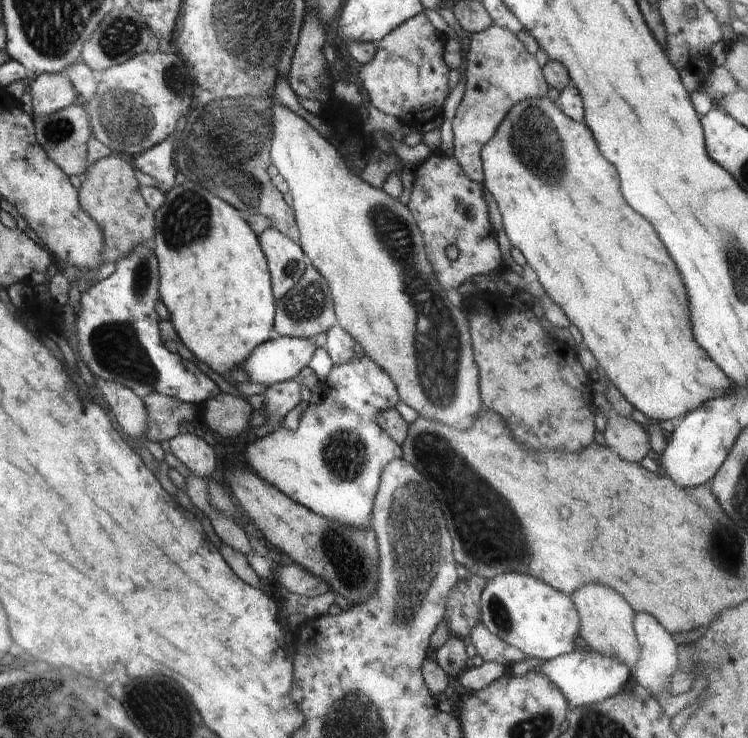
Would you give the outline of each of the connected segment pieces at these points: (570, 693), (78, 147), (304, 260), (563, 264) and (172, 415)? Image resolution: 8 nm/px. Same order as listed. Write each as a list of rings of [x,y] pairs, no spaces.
[[[575,651],[557,656],[552,660],[545,661],[536,670],[539,670],[562,691],[570,704],[570,708],[605,701],[619,695],[633,683],[631,680],[632,672],[625,668],[624,663],[609,655],[588,651]]]
[[[74,103],[74,106],[57,110],[48,116],[35,117],[36,137],[41,146],[49,153],[49,157],[69,176],[84,176],[90,165],[86,160],[86,143],[92,134],[92,124],[89,122],[89,113],[84,104]]]
[[[272,226],[259,234],[257,239],[266,254],[272,274],[272,292],[278,300],[300,280],[309,260],[298,242]]]
[[[542,98],[542,100],[528,99],[524,102],[515,104],[509,110],[510,114],[507,114],[504,122],[498,126],[492,140],[481,150],[483,171],[486,176],[482,183],[494,196],[494,200],[498,202],[498,208],[502,212],[504,232],[508,234],[508,240],[512,242],[512,246],[516,246],[524,254],[526,262],[536,272],[542,288],[566,312],[570,322],[582,332],[584,344],[594,354],[598,366],[604,370],[608,380],[614,382],[614,386],[622,392],[622,396],[630,404],[633,404],[638,416],[672,426],[676,423],[674,420],[676,416],[686,416],[690,410],[694,410],[694,406],[702,406],[702,402],[706,402],[706,400],[726,396],[730,392],[732,384],[730,384],[728,376],[698,346],[698,342],[694,342],[694,334],[692,334],[692,326],[690,326],[690,312],[688,312],[688,302],[686,302],[688,300],[686,288],[684,288],[684,282],[682,282],[670,254],[666,254],[666,248],[662,246],[662,242],[660,242],[658,234],[654,232],[654,228],[650,226],[650,222],[646,222],[638,212],[634,212],[624,202],[624,198],[620,194],[618,172],[614,170],[614,166],[610,162],[606,162],[602,158],[590,130],[582,122],[574,122],[574,120],[566,118],[564,113],[556,108],[558,104],[554,104],[547,98]]]
[[[150,393],[142,400],[149,420],[145,438],[152,442],[171,441],[178,434],[180,425],[203,413],[203,406],[185,403],[158,393]]]

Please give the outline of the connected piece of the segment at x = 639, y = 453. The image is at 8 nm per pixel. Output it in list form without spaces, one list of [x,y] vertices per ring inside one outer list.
[[[614,410],[607,414],[603,434],[607,447],[624,460],[640,463],[650,450],[650,435],[641,423],[636,418],[624,418]]]

